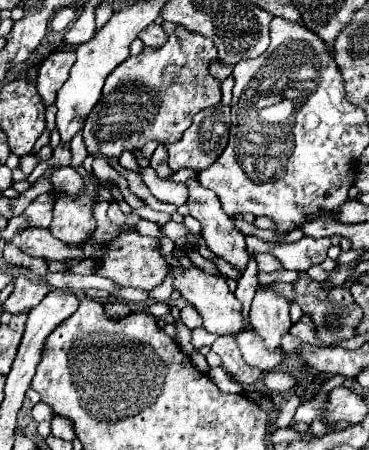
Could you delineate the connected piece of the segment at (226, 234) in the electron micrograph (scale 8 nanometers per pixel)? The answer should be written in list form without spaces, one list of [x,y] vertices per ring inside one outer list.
[[[189,180],[187,182],[187,188],[189,188],[189,202],[187,202],[189,214],[201,222],[201,236],[205,238],[207,248],[217,258],[227,260],[235,270],[243,272],[245,266],[247,266],[247,262],[249,262],[249,254],[247,254],[247,248],[245,248],[245,236],[233,228],[231,218],[221,210],[221,202],[217,202],[217,196],[211,190],[203,188],[195,180]]]

